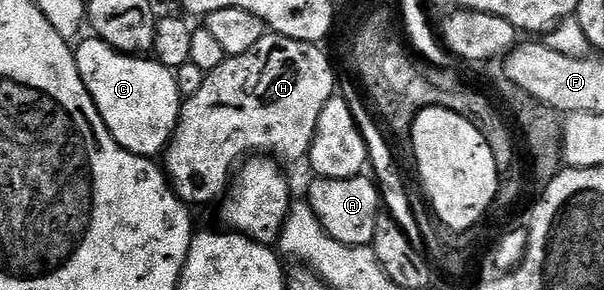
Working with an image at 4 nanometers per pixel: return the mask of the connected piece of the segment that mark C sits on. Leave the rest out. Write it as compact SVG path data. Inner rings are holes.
M89 37L77 43L74 59L80 80L84 80L84 88L88 88L108 132L125 150L141 158L161 155L178 126L184 101L177 88L175 71L153 57L122 54L103 38Z

